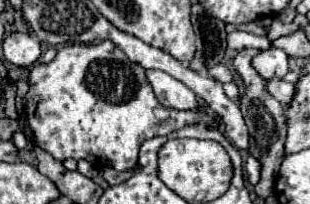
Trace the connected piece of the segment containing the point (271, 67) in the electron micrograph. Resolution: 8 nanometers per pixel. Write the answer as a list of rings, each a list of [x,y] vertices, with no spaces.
[[[268,49],[252,59],[254,69],[264,77],[284,77],[288,73],[288,55],[282,49]]]

